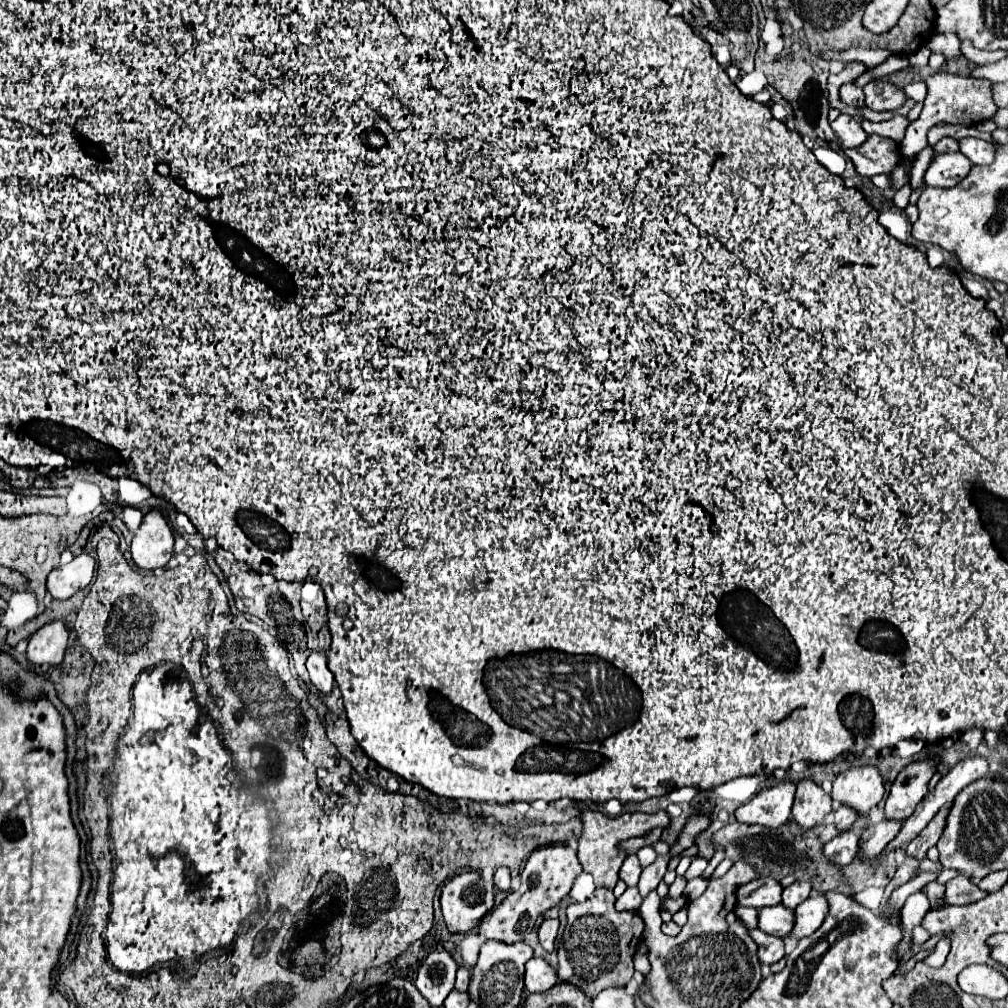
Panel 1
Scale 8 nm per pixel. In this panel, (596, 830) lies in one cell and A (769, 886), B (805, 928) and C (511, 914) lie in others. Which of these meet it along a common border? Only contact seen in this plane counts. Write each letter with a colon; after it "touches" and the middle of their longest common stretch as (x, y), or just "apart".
A: apart
B: apart
C: touches (577, 858)

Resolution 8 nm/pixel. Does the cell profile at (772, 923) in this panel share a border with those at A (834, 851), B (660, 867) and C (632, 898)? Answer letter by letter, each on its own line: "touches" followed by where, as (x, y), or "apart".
A: apart
B: apart
C: apart

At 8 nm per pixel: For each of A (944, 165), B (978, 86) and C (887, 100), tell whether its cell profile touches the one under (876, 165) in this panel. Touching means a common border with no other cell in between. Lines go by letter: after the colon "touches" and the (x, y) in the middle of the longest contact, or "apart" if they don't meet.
A: apart
B: touches (900, 151)
C: apart

